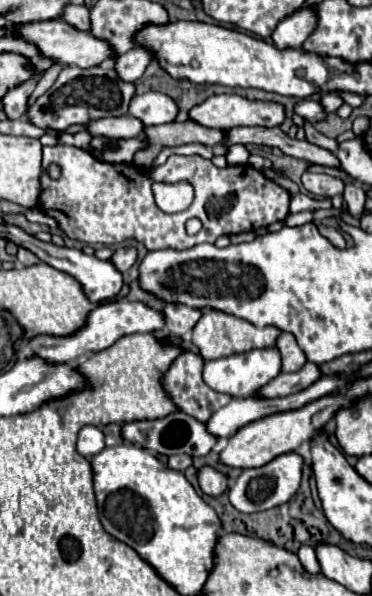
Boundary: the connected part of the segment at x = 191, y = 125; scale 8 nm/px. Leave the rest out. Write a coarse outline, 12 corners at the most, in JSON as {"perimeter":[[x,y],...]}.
{"perimeter":[[198,122],[148,126],[150,146],[134,154],[142,168],[166,146],[222,144],[226,130]]}

